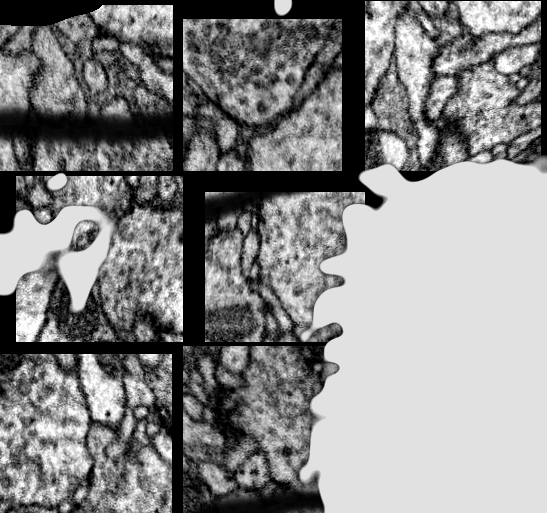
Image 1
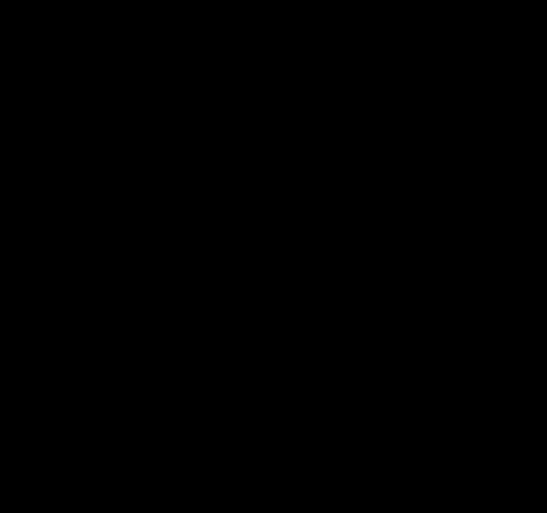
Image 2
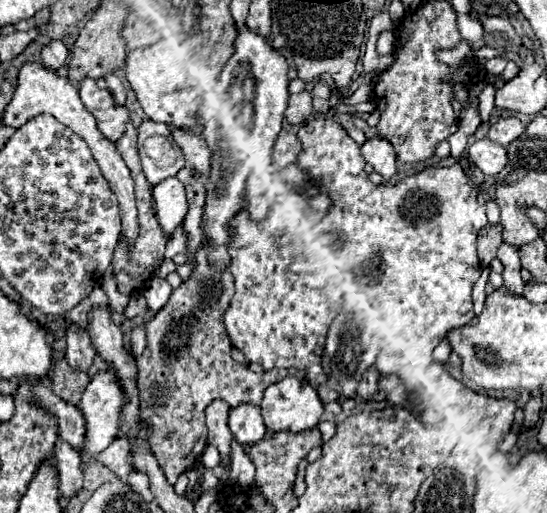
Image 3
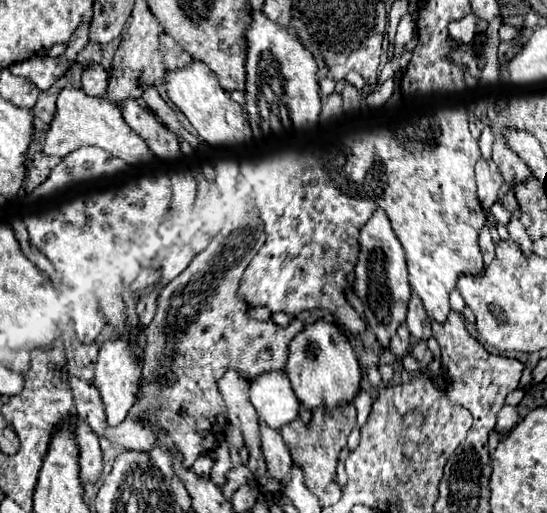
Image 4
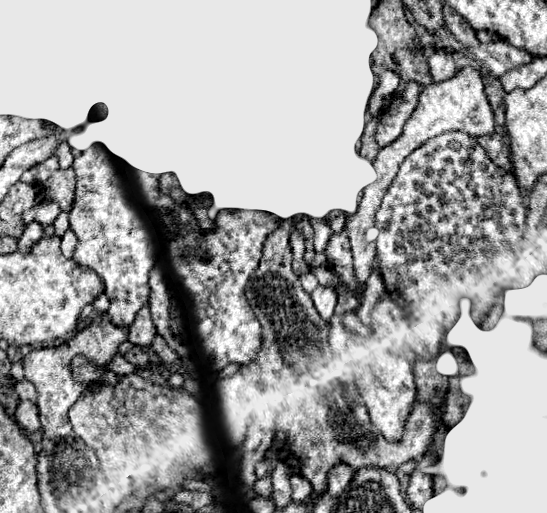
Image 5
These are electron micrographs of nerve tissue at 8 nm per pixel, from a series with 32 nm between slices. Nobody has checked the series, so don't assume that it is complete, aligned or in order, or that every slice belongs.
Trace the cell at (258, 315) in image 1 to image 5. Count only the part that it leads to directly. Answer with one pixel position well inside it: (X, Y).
(34, 298)

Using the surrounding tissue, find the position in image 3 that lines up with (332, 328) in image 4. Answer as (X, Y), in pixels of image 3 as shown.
(300, 382)

